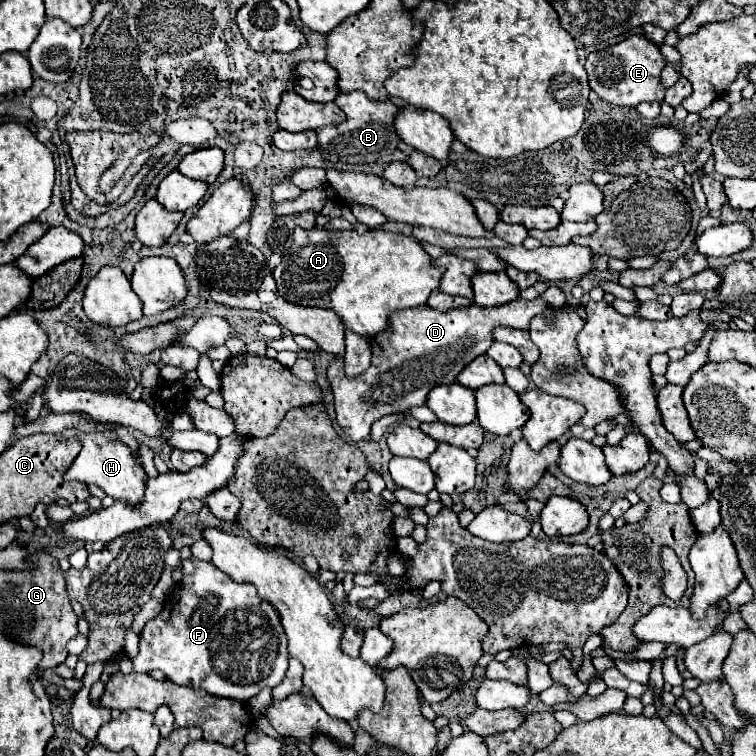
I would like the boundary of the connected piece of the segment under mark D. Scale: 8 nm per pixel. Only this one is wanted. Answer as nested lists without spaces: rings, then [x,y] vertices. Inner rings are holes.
[[[514,300],[504,306],[452,308],[438,312],[428,304],[396,310],[390,314],[388,328],[370,338],[372,364],[362,374],[350,378],[344,372],[344,356],[334,356],[328,366],[336,422],[354,442],[370,434],[370,426],[382,416],[408,412],[412,406],[426,404],[426,396],[434,386],[452,384],[456,374],[476,356],[484,354],[492,344],[492,330],[499,326],[528,330],[536,314],[546,312],[544,300]]]

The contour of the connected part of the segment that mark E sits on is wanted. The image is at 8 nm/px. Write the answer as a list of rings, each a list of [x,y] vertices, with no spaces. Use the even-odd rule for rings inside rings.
[[[630,36],[624,42],[610,46],[606,50],[594,50],[584,68],[590,78],[590,88],[606,102],[616,106],[638,106],[640,102],[654,102],[664,98],[664,88],[660,84],[660,72],[664,68],[664,58],[658,44],[646,36]]]

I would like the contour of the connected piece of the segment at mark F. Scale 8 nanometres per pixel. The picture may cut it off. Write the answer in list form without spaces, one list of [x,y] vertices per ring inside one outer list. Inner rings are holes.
[[[188,558],[184,560],[182,572],[184,578],[176,586],[174,598],[170,590],[162,612],[152,618],[140,632],[140,652],[132,660],[133,671],[146,673],[158,668],[166,674],[168,680],[176,684],[200,688],[212,696],[234,698],[244,702],[256,696],[266,686],[278,686],[286,674],[286,664],[290,656],[286,650],[286,636],[276,616],[276,610],[256,596],[256,588],[252,588],[252,584],[236,584],[212,562]]]

